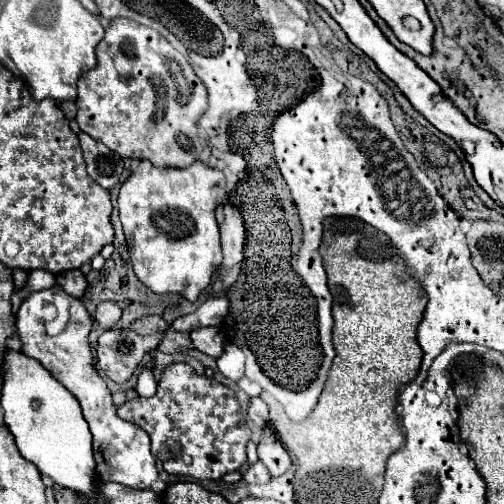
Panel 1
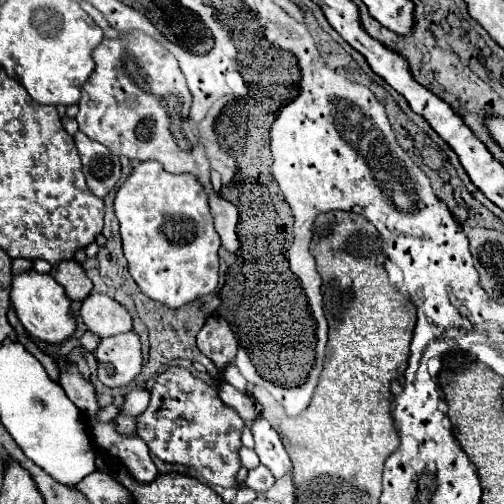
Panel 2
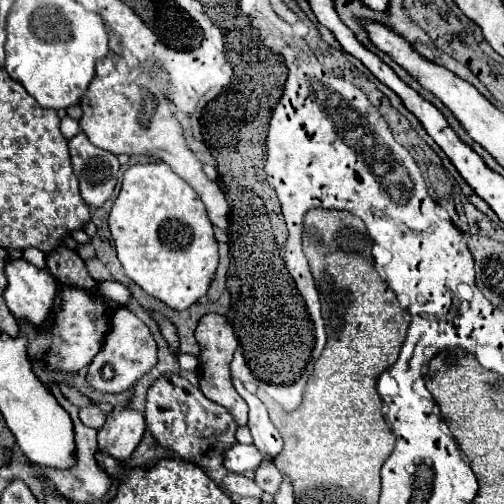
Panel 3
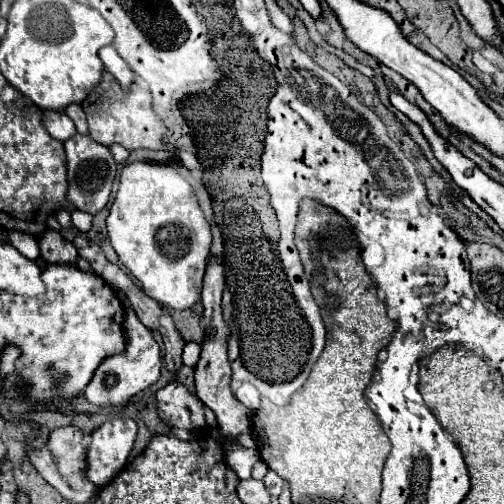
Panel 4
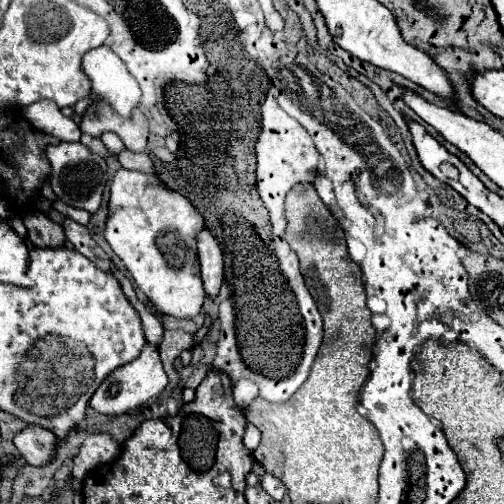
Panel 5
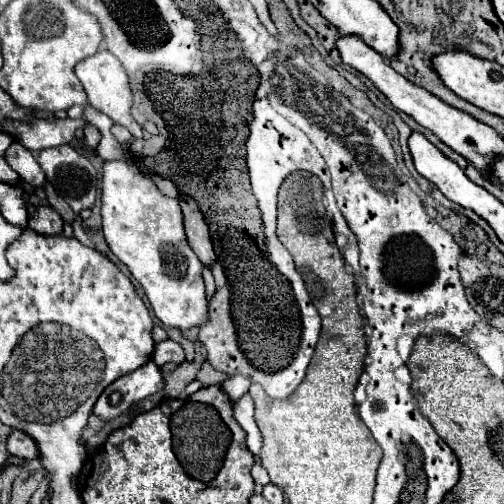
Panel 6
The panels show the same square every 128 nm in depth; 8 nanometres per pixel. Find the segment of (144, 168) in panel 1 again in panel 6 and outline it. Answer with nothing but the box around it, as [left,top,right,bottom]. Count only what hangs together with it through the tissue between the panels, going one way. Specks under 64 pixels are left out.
[102,158,208,328]

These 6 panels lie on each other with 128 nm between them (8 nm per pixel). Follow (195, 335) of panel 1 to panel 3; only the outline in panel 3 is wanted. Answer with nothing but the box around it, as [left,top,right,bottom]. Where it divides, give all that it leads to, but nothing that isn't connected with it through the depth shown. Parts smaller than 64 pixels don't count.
[196,314,248,426]

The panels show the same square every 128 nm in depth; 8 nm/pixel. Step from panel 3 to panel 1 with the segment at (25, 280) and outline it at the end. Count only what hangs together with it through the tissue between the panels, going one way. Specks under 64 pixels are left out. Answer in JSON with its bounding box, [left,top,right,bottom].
[16,288,158,488]

